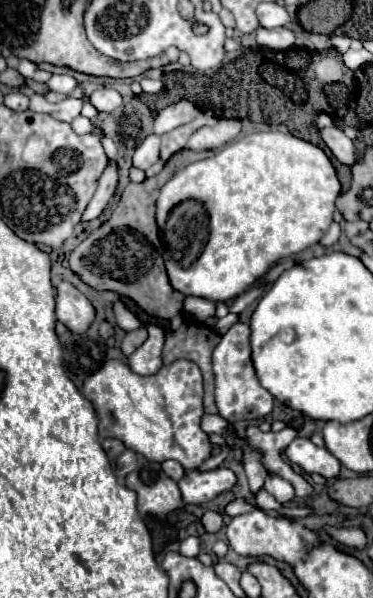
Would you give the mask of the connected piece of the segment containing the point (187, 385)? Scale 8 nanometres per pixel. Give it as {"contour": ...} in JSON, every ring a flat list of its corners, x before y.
{"contour":[[118,359,104,361,86,377,82,393,98,411,100,437,116,437,150,461,174,459,186,469,200,467,212,455,208,433,202,431,202,373,196,363,178,359,164,365,156,375,142,377]]}

